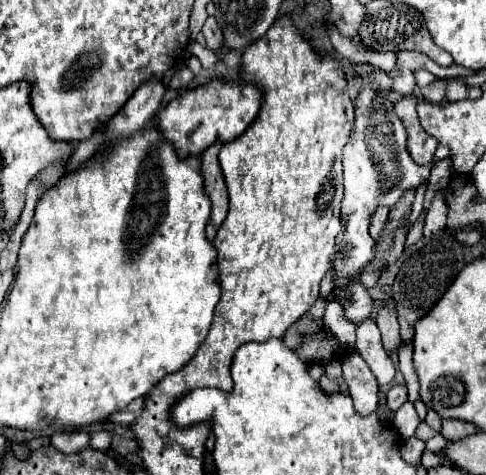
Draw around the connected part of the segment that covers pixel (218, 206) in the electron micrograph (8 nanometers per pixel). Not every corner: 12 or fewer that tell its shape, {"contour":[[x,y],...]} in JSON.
{"contour":[[221,144],[203,154],[205,190],[211,222],[221,226],[229,210],[227,186],[217,160]]}

